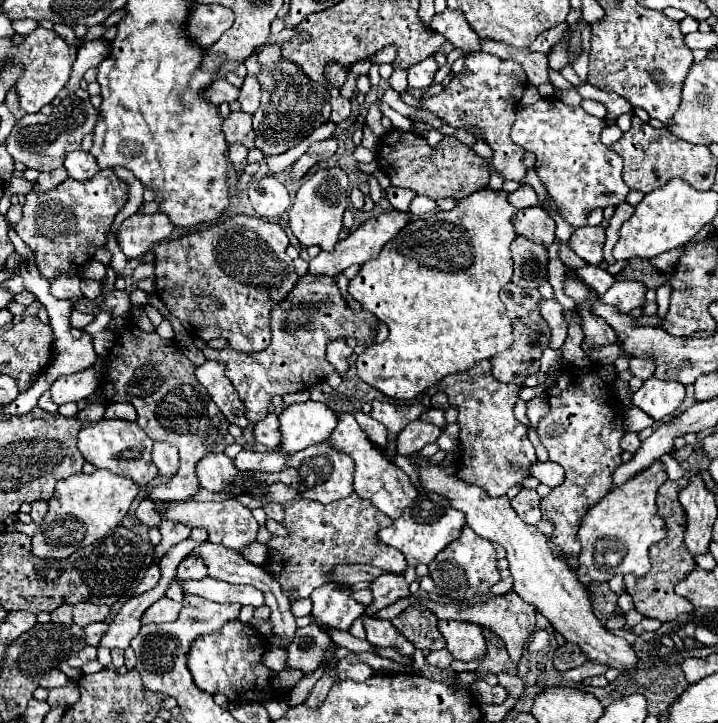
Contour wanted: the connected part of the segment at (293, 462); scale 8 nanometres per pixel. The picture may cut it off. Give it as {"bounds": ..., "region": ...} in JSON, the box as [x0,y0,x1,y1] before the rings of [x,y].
{"bounds":[249,441,355,503],"region":[[[323,441],[319,445],[307,447],[307,449],[299,451],[299,453],[295,453],[289,459],[289,467],[285,471],[281,471],[281,473],[249,473],[249,475],[255,477],[257,481],[263,481],[265,485],[283,481],[283,483],[291,485],[293,489],[297,489],[297,493],[303,499],[319,501],[319,503],[331,503],[331,501],[349,497],[353,493],[353,471],[355,471],[353,459],[349,455],[345,455],[345,453],[339,453],[339,451],[331,449],[329,443]]]}

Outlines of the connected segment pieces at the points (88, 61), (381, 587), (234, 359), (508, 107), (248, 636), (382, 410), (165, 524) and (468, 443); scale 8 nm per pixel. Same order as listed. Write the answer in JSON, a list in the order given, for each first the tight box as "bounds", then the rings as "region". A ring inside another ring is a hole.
[{"bounds":[65,39,109,97],"region":[[[95,39],[95,41],[87,41],[87,43],[79,49],[77,59],[75,59],[73,67],[71,67],[69,81],[67,81],[67,85],[65,85],[71,97],[73,97],[75,91],[79,89],[79,83],[81,83],[85,71],[91,69],[91,67],[97,67],[97,65],[103,61],[103,57],[105,57],[107,53],[109,53],[109,43],[99,41],[99,39]]]},{"bounds":[365,573,409,615],"region":[[[383,573],[371,583],[371,593],[373,593],[373,603],[371,607],[367,607],[365,611],[367,615],[375,615],[379,609],[395,603],[401,597],[407,597],[409,583],[399,573]]]},{"bounds":[205,277,379,421],"region":[[[299,277],[293,291],[271,311],[271,329],[273,339],[269,347],[255,355],[245,355],[231,351],[229,347],[223,351],[215,351],[205,347],[205,359],[213,359],[225,365],[225,375],[233,383],[239,399],[247,407],[249,421],[261,421],[267,415],[267,407],[271,397],[295,393],[297,385],[303,389],[323,381],[329,373],[333,373],[333,365],[325,359],[325,349],[329,341],[335,339],[357,339],[359,347],[369,347],[375,343],[379,333],[379,319],[369,311],[353,311],[345,297],[341,295],[337,281],[333,277]]]},{"bounds":[421,51,527,181],"region":[[[483,51],[471,53],[465,57],[463,71],[455,75],[439,95],[421,99],[421,109],[433,113],[451,127],[465,127],[465,129],[471,125],[479,127],[483,131],[483,141],[487,141],[493,149],[495,169],[503,173],[505,179],[521,181],[525,175],[525,165],[523,165],[525,151],[509,139],[509,133],[515,121],[515,109],[523,97],[525,87],[527,87],[527,77],[521,65],[517,65],[517,61],[499,59]]]},{"bounds":[187,621,285,703],"region":[[[229,621],[225,623],[217,633],[199,637],[189,655],[187,655],[187,667],[193,675],[195,685],[209,693],[209,695],[225,695],[229,703],[241,703],[241,701],[259,701],[265,703],[267,699],[285,697],[281,689],[273,689],[273,671],[263,665],[265,647],[269,647],[269,641],[249,623],[241,621]]]},{"bounds":[371,401,427,457],"region":[[[373,401],[371,405],[373,405],[371,417],[377,419],[379,423],[383,423],[387,427],[387,431],[389,431],[389,435],[387,435],[387,447],[385,449],[387,449],[387,453],[391,457],[395,457],[397,455],[397,443],[395,443],[397,435],[401,433],[401,429],[407,423],[419,419],[419,415],[427,411],[427,407],[421,405],[421,403],[393,405],[393,403],[385,403],[385,401]]]},{"bounds":[153,521,191,563],"region":[[[161,521],[159,525],[161,531],[161,543],[153,547],[153,561],[157,563],[173,545],[177,545],[179,541],[185,541],[189,537],[191,527],[181,525],[181,523],[173,523],[173,521]]]},{"bounds":[439,361,537,497],"region":[[[479,361],[473,369],[459,375],[449,375],[439,381],[439,391],[447,395],[449,405],[459,413],[459,449],[457,477],[469,485],[477,485],[493,497],[503,497],[511,487],[521,485],[537,461],[535,447],[527,437],[527,427],[513,415],[521,385],[501,383],[491,375],[491,363]]]}]

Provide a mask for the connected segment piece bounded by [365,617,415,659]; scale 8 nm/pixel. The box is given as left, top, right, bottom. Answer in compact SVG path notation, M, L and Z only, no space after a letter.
M367 617L365 619L365 631L367 631L367 641L373 647L393 647L397 649L403 657L413 659L413 645L397 631L393 629L391 621L385 619L375 619L375 617Z

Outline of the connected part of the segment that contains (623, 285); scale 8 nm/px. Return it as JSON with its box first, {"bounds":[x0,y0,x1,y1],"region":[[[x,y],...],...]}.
{"bounds":[601,281,647,313],"region":[[[615,281],[613,287],[601,297],[603,303],[615,305],[621,313],[629,313],[635,307],[645,305],[647,287],[639,281]]]}

